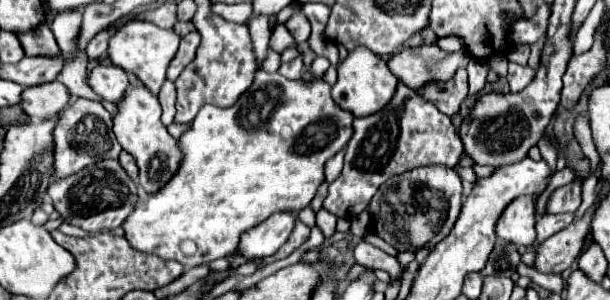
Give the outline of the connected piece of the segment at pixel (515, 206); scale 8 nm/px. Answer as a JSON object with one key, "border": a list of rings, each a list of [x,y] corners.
{"border":[[[516,198],[498,220],[496,234],[498,238],[516,244],[516,246],[532,246],[536,240],[536,204],[534,198]]]}

